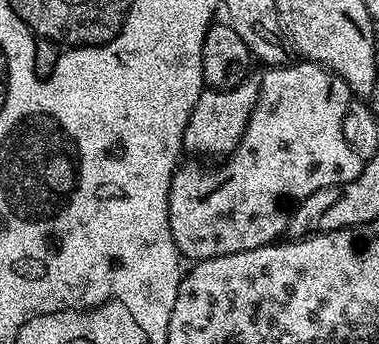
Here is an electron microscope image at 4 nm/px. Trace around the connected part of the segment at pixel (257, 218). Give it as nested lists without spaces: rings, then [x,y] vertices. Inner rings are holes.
[[[296,62],[274,66],[260,76],[261,92],[257,104],[241,144],[228,156],[225,176],[214,191],[212,173],[204,171],[197,163],[178,166],[174,171],[169,190],[169,224],[175,245],[186,260],[214,259],[266,247],[286,234],[291,211],[285,206],[292,199],[305,199],[324,187],[337,189],[359,177],[363,161],[351,149],[343,133],[345,114],[351,102],[349,86],[336,73],[317,63]]]

